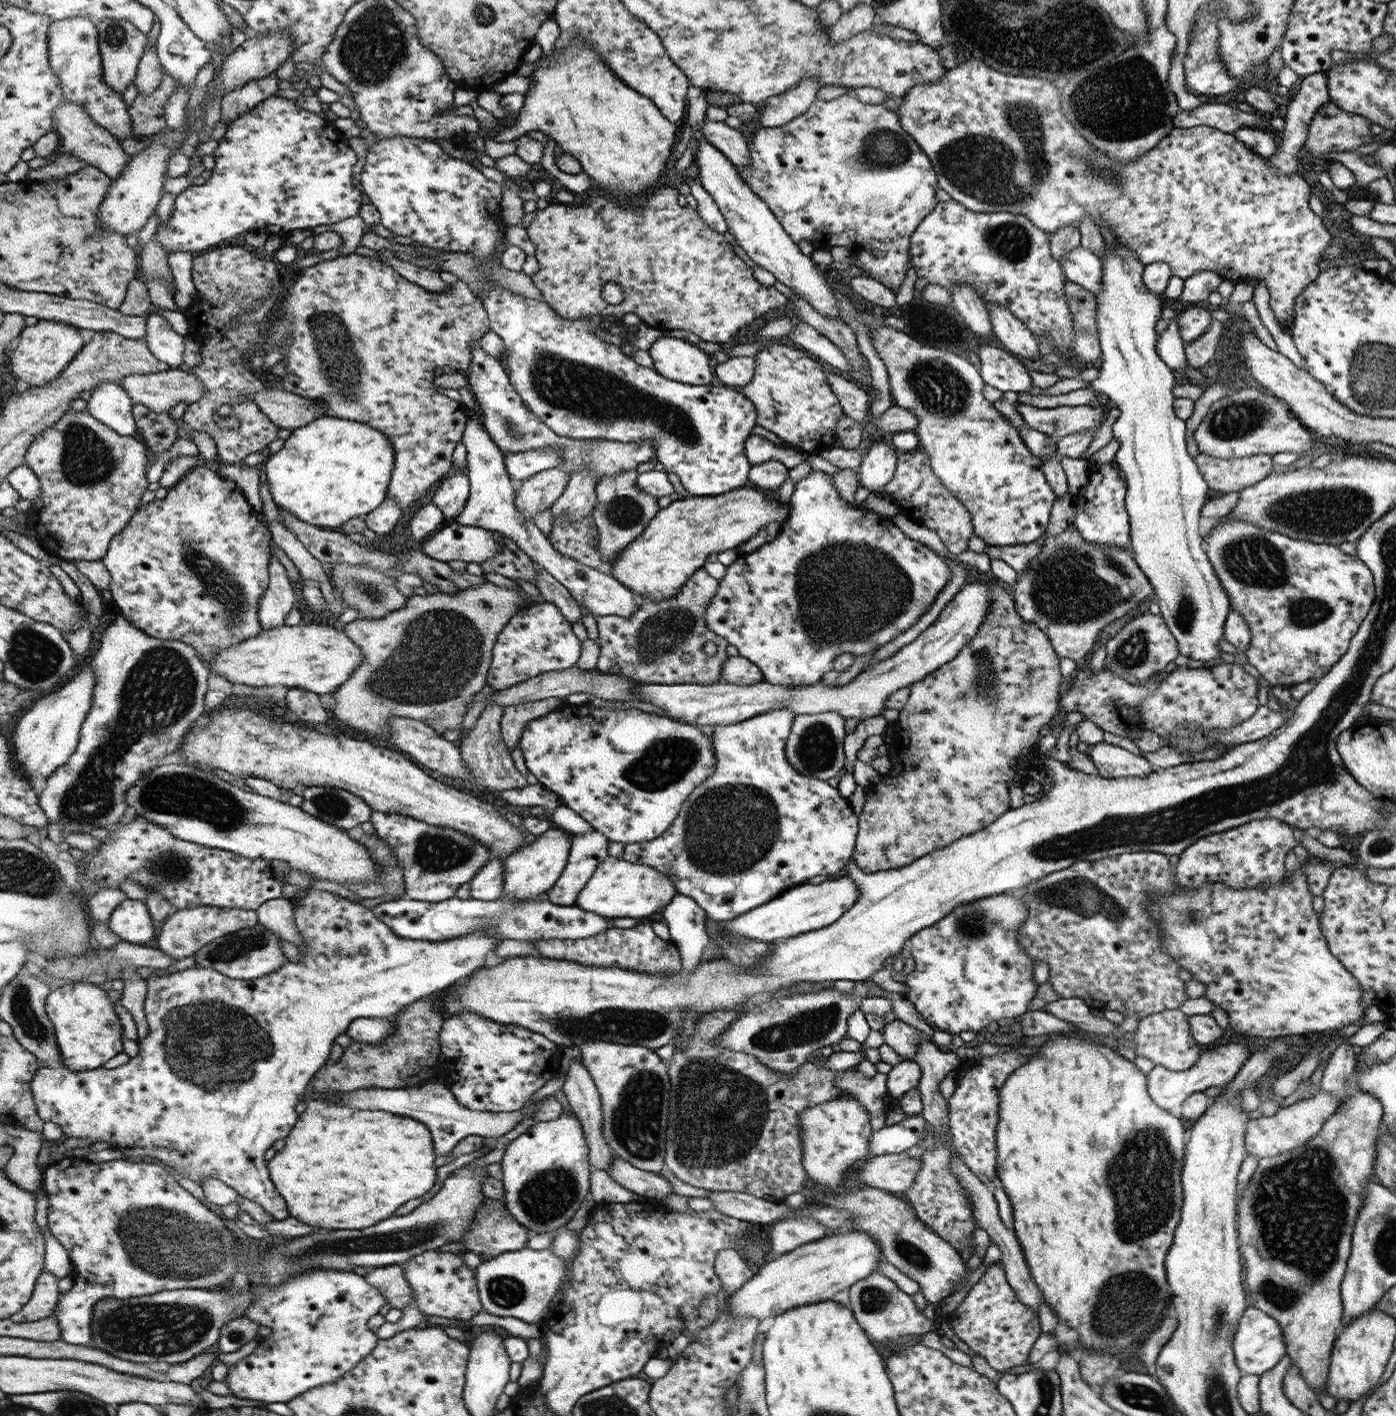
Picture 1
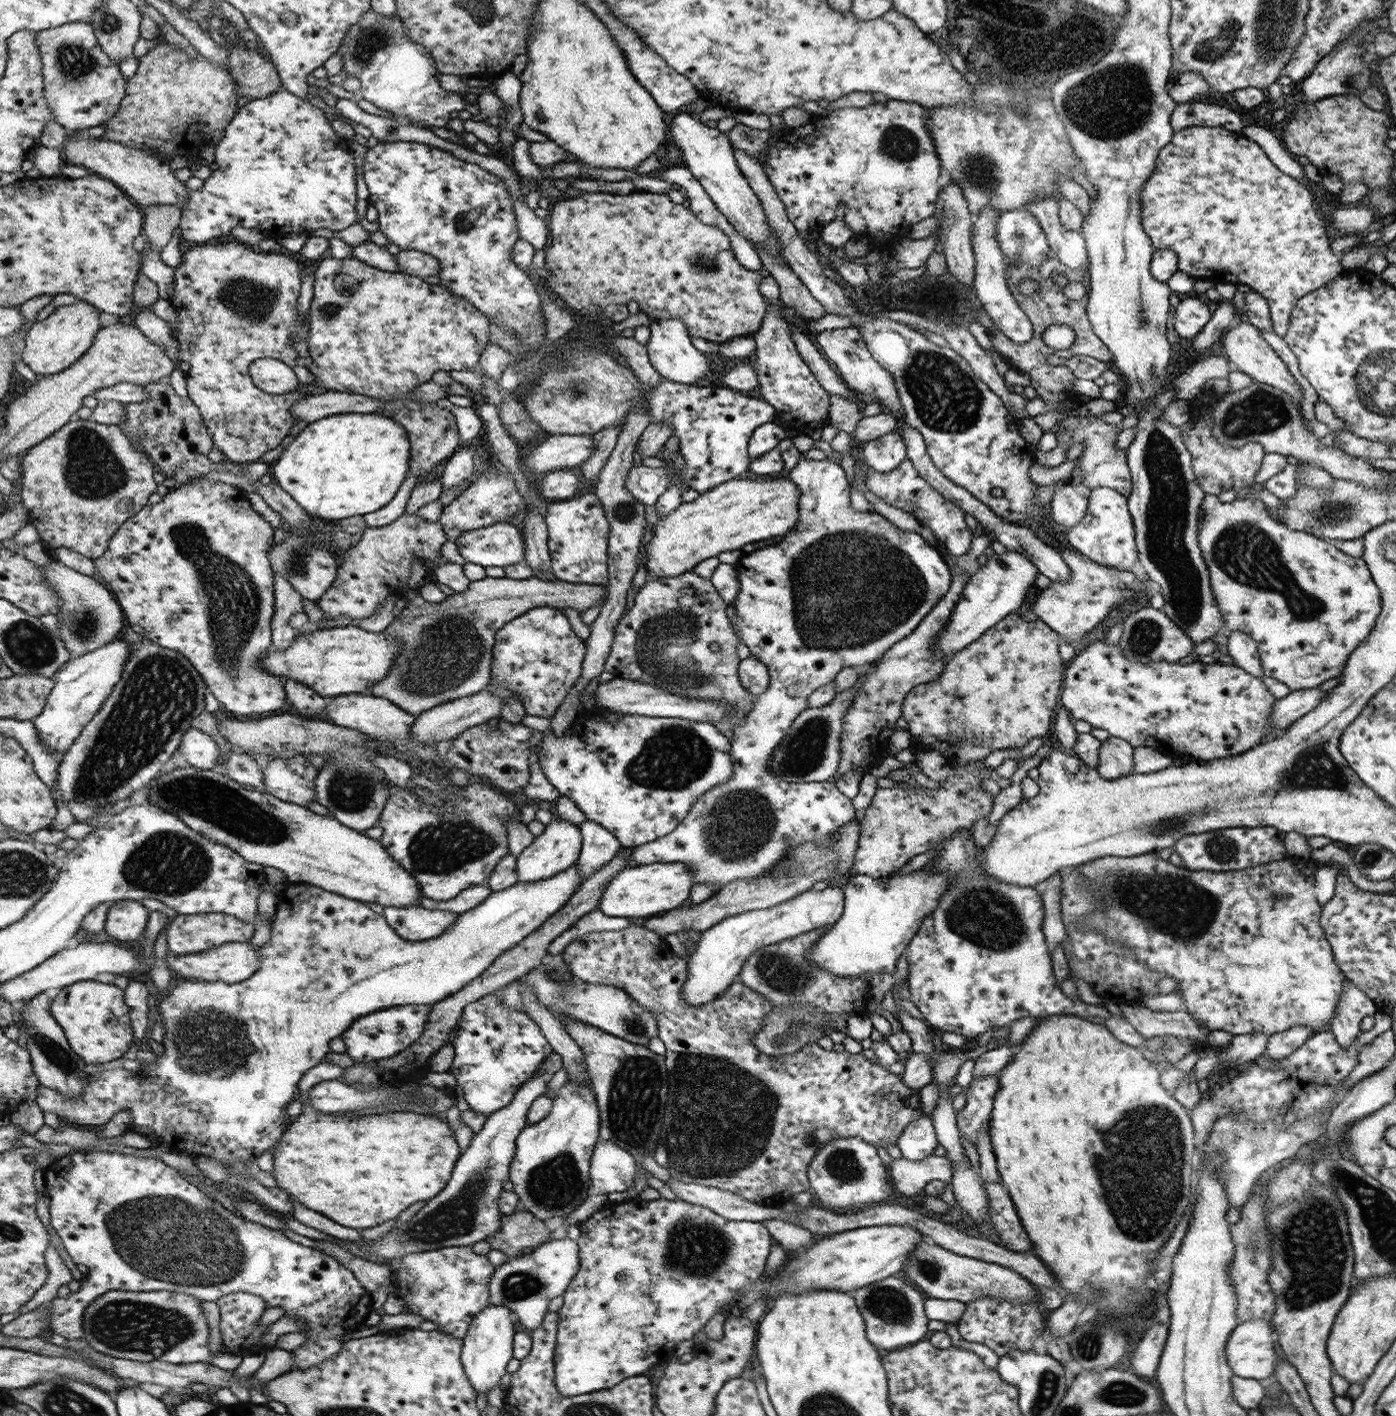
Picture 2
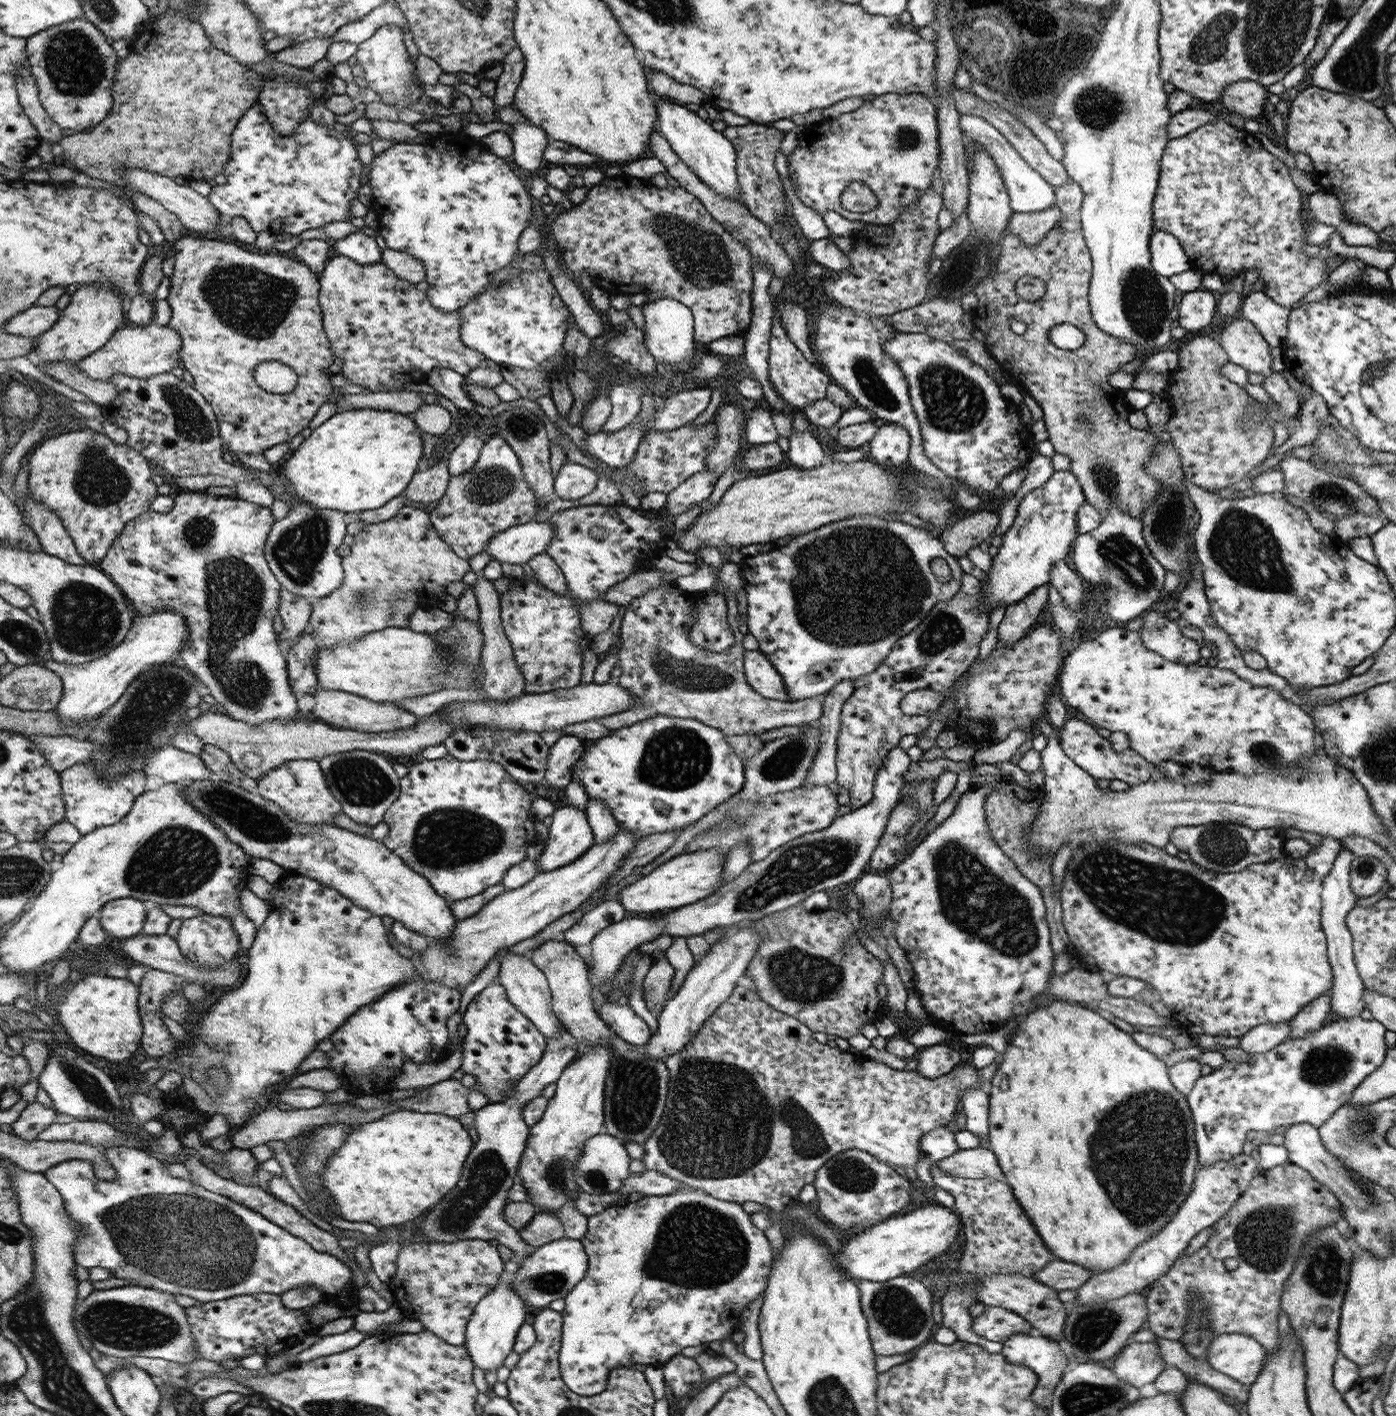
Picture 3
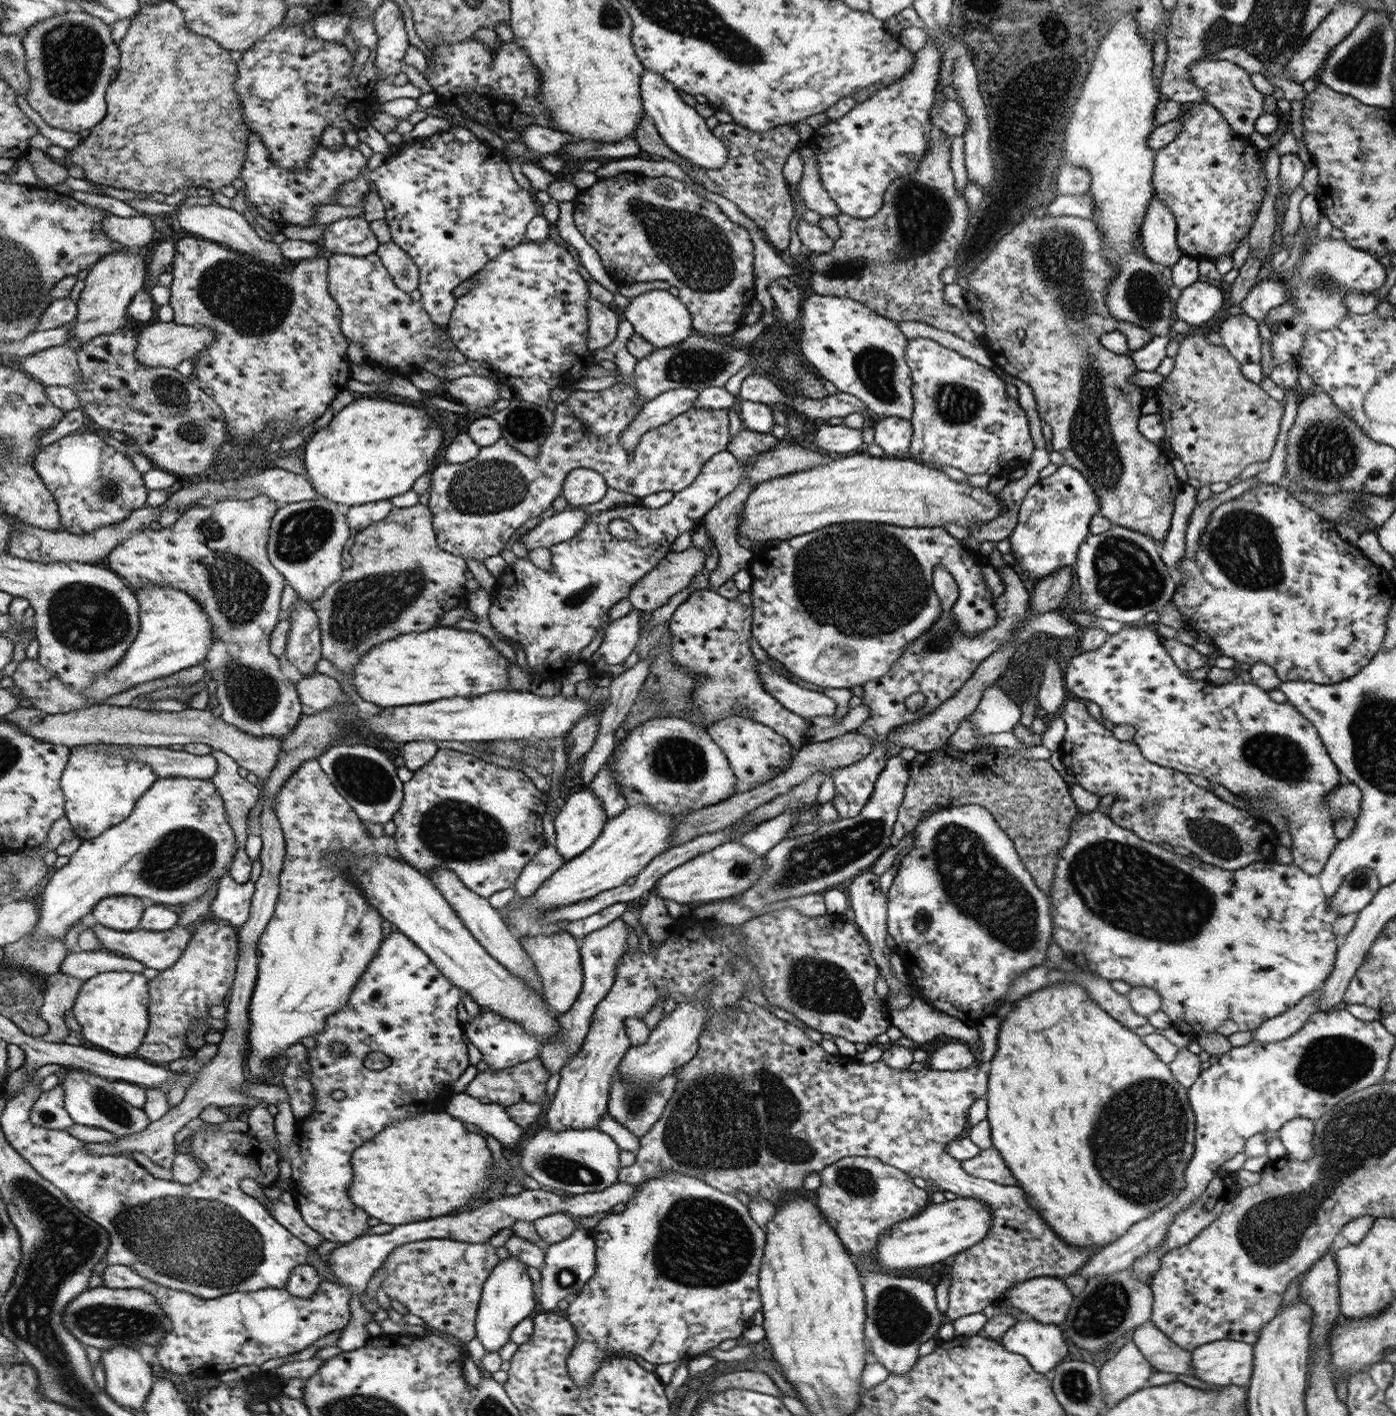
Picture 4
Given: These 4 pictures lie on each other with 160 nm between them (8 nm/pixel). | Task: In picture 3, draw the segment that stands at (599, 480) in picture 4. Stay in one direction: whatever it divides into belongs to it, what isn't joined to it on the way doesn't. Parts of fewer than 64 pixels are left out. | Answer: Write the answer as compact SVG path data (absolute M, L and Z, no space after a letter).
M566 463L553 482L554 493L564 500L584 498L596 488L599 477L596 471L585 465Z

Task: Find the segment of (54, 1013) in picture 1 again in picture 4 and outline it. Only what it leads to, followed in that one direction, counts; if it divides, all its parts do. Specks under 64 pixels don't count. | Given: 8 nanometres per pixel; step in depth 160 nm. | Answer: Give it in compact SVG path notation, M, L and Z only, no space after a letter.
M104 972L85 980L70 1012L82 1027L82 1038L119 1057L140 1049L149 1030L149 983L142 973Z

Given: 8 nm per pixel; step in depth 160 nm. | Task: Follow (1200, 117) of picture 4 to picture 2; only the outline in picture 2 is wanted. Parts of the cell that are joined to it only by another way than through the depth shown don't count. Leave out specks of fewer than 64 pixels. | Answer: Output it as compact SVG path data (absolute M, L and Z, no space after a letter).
M1190 126L1175 132L1171 141L1161 150L1158 158L1156 158L1154 173L1152 173L1152 176L1146 181L1142 189L1141 203L1142 226L1146 234L1152 239L1154 251L1165 248L1174 249L1178 255L1179 270L1197 279L1210 280L1214 285L1219 282L1226 282L1226 284L1245 284L1250 286L1252 291L1258 292L1268 301L1273 331L1282 337L1289 329L1290 315L1298 300L1306 296L1306 294L1317 290L1317 288L1326 286L1327 282L1345 272L1341 265L1342 255L1334 253L1330 249L1332 240L1330 240L1328 231L1326 231L1326 223L1324 223L1318 212L1314 209L1314 200L1308 189L1306 189L1302 182L1284 174L1276 165L1272 164L1264 150L1253 140L1246 138L1241 131L1226 130L1221 126Z

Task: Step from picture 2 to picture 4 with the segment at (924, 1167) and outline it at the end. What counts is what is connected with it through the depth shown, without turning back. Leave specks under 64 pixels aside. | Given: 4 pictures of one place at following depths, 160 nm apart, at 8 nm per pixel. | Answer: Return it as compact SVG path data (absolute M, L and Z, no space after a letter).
M993 1146L981 1150L974 1158L960 1160L962 1168L976 1178L986 1179L1004 1186L1019 1186L1018 1179L1008 1168L999 1150Z

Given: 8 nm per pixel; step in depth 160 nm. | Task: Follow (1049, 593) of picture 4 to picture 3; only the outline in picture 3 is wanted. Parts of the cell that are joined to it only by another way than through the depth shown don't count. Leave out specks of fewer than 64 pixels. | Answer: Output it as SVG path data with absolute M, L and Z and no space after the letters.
M1049 584L1039 586L1022 600L1007 607L1003 620L998 626L998 641L1003 646L1012 646L1032 630L1036 618L1048 607Z

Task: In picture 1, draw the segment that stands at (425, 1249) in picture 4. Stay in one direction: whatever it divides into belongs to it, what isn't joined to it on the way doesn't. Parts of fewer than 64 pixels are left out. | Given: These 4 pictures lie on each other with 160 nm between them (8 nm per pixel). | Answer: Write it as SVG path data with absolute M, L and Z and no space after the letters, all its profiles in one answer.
M427 1251L407 1262L404 1277L413 1289L413 1302L410 1306L419 1308L425 1315L470 1322L483 1310L475 1269L469 1268L461 1255Z

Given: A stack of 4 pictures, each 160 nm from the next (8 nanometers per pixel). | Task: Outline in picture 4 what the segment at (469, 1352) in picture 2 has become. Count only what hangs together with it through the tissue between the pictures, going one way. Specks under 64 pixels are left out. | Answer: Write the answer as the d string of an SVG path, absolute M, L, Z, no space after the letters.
M512 1255L492 1270L492 1276L486 1280L481 1302L477 1312L477 1336L483 1344L486 1354L498 1352L508 1340L514 1326L530 1316L536 1308L534 1300L534 1284L526 1272L526 1264Z

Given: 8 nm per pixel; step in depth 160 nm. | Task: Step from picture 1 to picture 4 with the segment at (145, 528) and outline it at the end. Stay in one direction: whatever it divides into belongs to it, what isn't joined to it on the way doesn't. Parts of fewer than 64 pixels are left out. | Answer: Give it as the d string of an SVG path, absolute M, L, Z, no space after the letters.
M259 495L248 500L215 502L204 507L194 505L181 513L172 526L136 533L109 554L110 571L120 574L138 590L148 583L171 586L186 591L198 601L213 622L214 646L201 664L211 672L218 683L216 698L224 722L252 736L287 736L297 726L303 706L296 688L280 672L278 658L270 652L270 637L280 616L280 596L285 586L285 576L270 562L269 533L280 505L274 499Z

